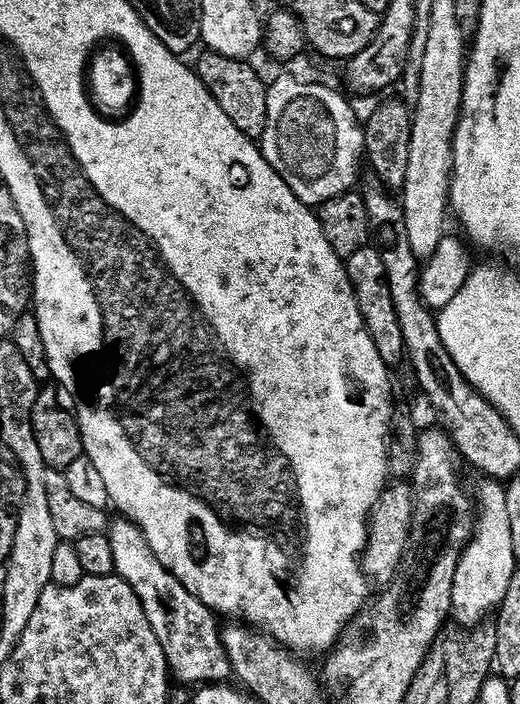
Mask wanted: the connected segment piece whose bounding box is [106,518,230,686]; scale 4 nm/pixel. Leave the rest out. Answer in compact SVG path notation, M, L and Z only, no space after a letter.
M116 518L114 521L113 519L107 525L106 535L113 555L115 575L127 582L130 590L138 598L138 602L142 606L142 614L146 614L146 622L150 622L150 630L154 630L158 642L162 642L162 650L166 654L169 673L175 679L177 676L184 684L192 684L191 686L204 686L209 682L227 681L229 679L227 676L230 676L230 665L227 656L224 655L222 632L216 629L217 617L212 609L206 607L197 596L190 594L190 590L186 590L186 586L180 584L179 578L170 574L170 570L166 570L166 566L162 566L162 562L158 562L154 550L150 550L146 538L140 533L140 527L131 520Z

